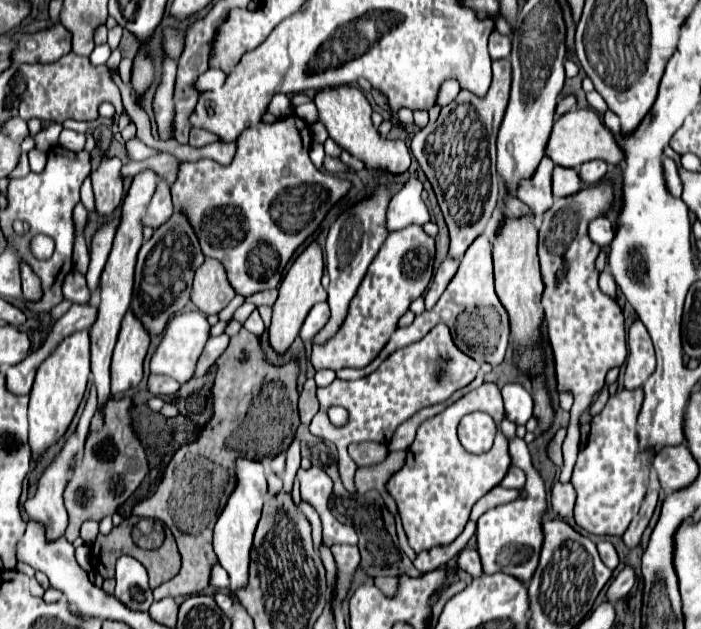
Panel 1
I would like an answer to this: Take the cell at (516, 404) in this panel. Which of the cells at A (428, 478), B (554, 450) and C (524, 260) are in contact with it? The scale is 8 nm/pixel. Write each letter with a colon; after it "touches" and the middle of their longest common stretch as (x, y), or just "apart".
A: touches (503, 402)
B: apart
C: touches (533, 401)

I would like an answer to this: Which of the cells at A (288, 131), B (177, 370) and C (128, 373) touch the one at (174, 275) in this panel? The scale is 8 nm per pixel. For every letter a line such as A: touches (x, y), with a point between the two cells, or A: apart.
A: touches (193, 229)
B: touches (171, 317)
C: touches (140, 322)

